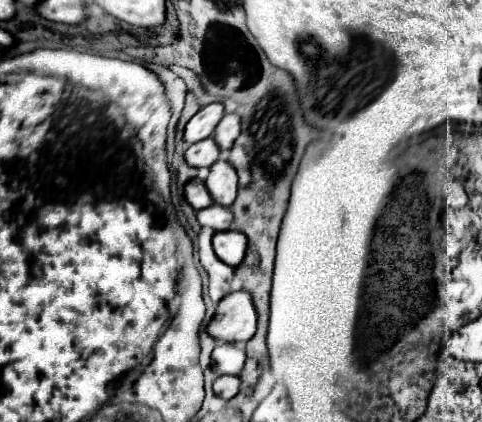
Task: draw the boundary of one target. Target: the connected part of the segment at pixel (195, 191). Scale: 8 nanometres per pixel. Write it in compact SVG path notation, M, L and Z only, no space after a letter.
M195 178L191 180L187 186L185 186L185 200L195 208L195 210L201 210L201 208L209 208L213 204L203 180Z

